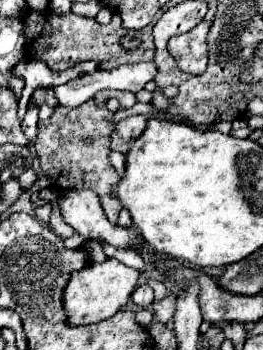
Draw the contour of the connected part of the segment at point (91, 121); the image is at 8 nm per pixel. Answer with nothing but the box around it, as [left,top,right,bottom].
[34,100,122,224]

